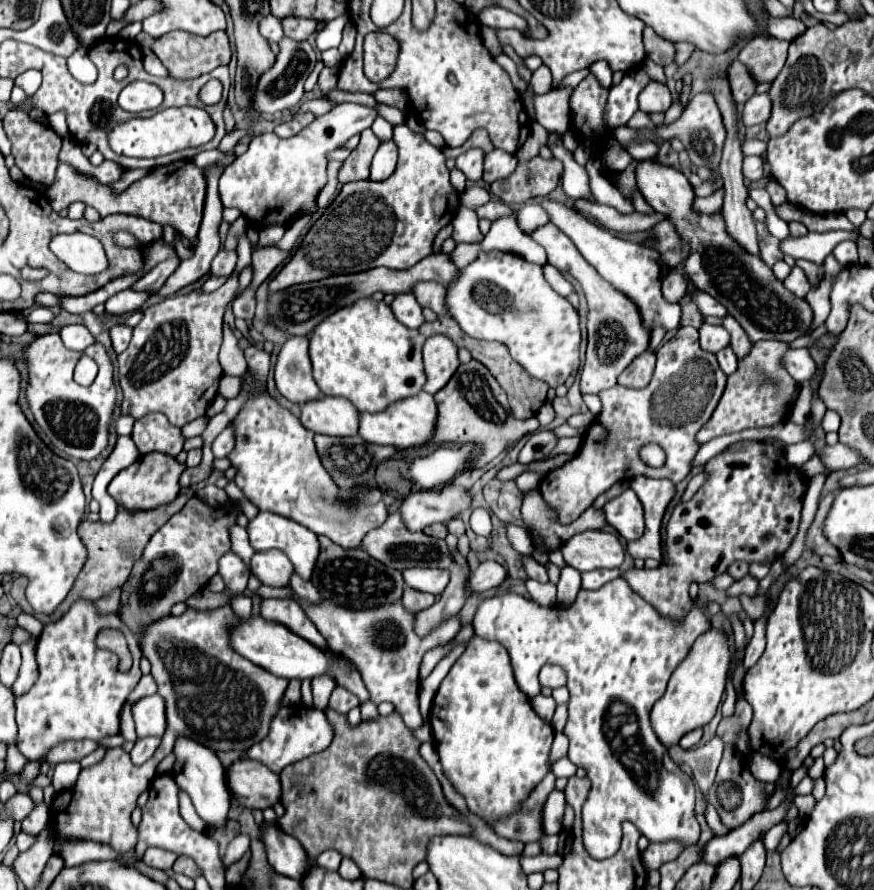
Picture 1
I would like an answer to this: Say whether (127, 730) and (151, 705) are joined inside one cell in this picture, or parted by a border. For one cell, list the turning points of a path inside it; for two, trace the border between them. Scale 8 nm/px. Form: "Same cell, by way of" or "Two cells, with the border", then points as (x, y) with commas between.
Two cells, with the border (131, 705), (137, 737)

